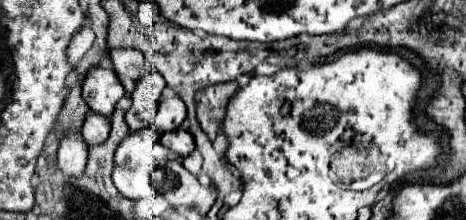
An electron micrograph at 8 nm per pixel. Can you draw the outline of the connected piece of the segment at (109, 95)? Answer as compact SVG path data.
M92 68L84 80L84 92L82 92L86 104L102 114L102 116L110 116L114 112L114 106L118 104L118 100L124 96L124 88L116 76L116 72L112 70L102 70Z

